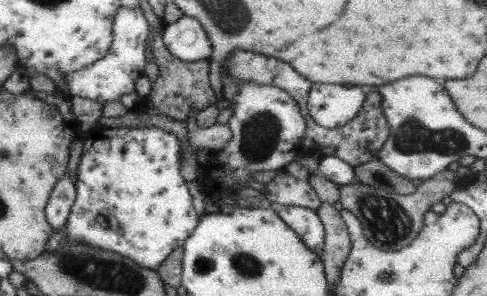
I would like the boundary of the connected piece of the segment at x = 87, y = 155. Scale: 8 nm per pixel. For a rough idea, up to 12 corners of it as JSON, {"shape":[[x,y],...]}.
{"shape":[[97,126],[65,238],[156,271],[201,217],[181,142]]}

